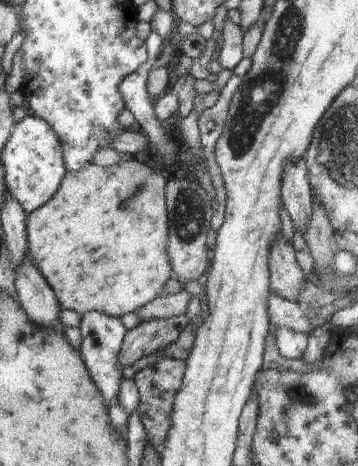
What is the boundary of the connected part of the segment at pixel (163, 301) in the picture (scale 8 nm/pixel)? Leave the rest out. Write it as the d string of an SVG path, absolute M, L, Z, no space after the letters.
M184 288L175 295L157 296L146 306L139 308L137 315L141 321L152 319L170 319L186 313L191 294Z

